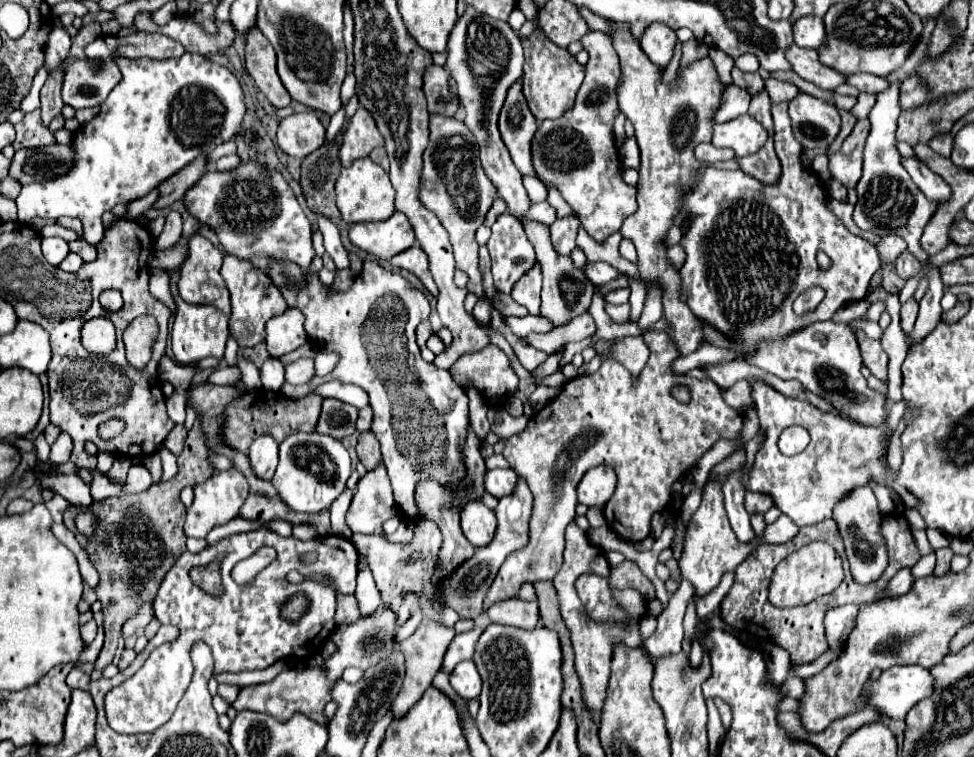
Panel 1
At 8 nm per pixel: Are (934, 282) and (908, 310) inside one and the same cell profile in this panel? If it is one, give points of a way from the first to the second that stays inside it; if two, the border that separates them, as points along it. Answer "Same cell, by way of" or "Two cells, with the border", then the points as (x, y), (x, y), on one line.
Two cells, with the border (906, 334), (909, 334), (913, 330), (915, 321), (917, 320), (918, 303)

